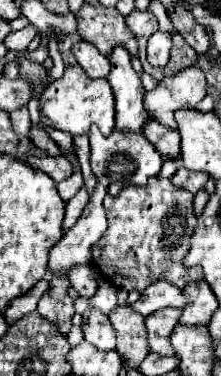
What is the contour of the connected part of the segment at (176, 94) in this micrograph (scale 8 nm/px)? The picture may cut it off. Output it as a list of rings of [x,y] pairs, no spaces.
[[[191,66],[181,70],[181,74],[159,82],[155,90],[145,94],[143,104],[149,118],[161,122],[167,128],[177,128],[177,122],[173,118],[175,110],[195,108],[197,102],[203,100],[205,88],[205,74],[199,68]]]

